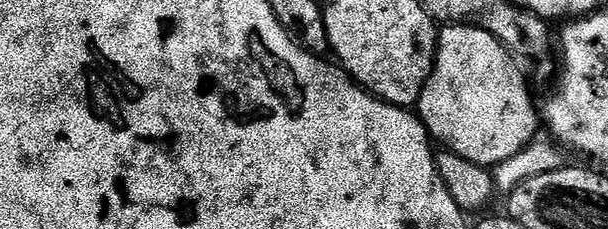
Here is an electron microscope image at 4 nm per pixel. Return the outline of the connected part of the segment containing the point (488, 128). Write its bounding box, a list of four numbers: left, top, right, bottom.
[416,25,540,167]

